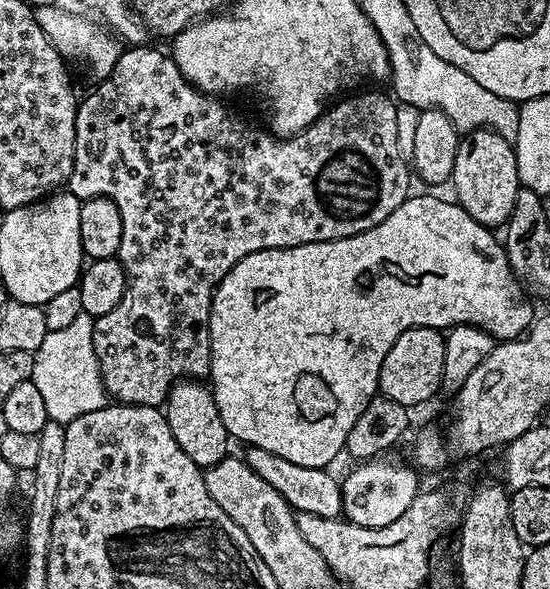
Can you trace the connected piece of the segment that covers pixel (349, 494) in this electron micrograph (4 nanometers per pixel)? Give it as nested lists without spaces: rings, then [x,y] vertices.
[[[377,457],[366,459],[355,464],[356,468],[340,483],[342,493],[342,515],[349,523],[356,523],[360,527],[378,529],[398,521],[410,505],[414,505],[416,496],[422,490],[421,476],[411,462],[403,463],[400,459],[392,457]]]

